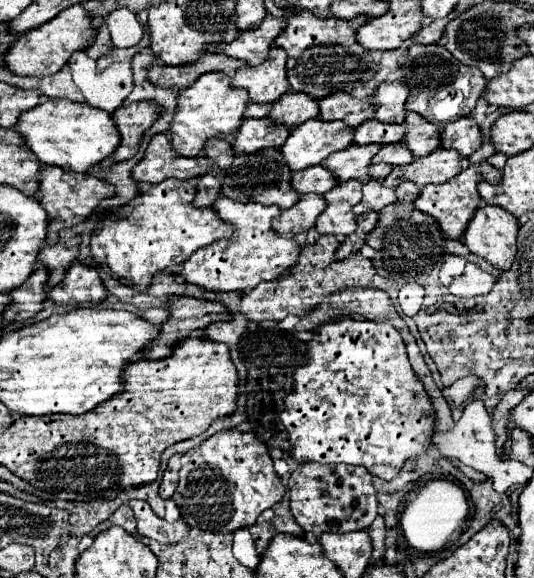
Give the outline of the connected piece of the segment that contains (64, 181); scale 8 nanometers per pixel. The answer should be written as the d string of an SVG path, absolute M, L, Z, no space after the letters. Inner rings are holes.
M44 167L40 171L40 193L38 199L44 205L44 209L48 211L50 217L50 225L48 225L48 237L46 243L48 245L56 245L58 243L58 233L66 227L72 227L84 219L88 219L96 207L100 205L102 199L106 197L114 197L114 185L110 185L108 181L100 181L92 175L84 175L84 173L68 173L62 171L60 167Z

